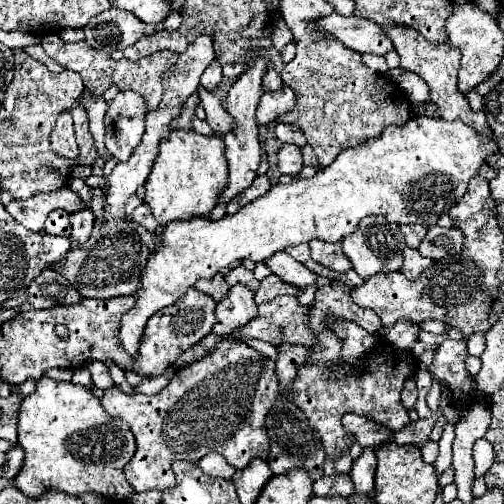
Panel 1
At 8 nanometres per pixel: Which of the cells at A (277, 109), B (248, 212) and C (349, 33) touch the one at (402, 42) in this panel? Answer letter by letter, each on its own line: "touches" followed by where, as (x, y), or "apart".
A: apart
B: touches (468, 125)
C: touches (389, 36)

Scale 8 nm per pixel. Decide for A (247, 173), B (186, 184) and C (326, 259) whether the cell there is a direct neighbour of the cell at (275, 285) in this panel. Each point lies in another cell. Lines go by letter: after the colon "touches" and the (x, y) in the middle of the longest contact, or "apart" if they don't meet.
A: apart
B: apart
C: apart

